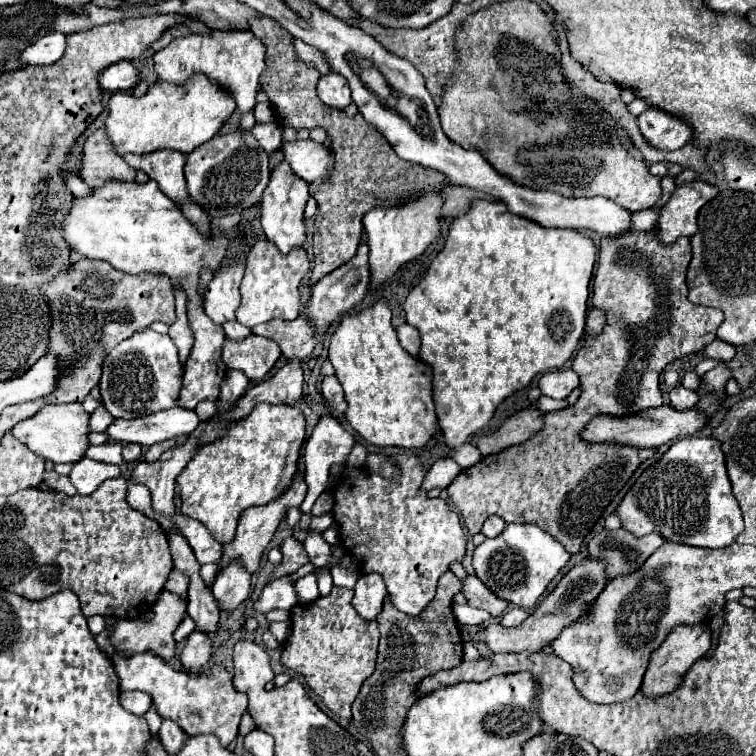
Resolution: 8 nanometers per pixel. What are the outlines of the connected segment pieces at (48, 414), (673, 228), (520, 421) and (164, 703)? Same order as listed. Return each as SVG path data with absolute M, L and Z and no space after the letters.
M49 404L39 410L35 416L17 422L9 434L25 444L31 452L41 456L43 460L51 460L53 464L59 462L77 462L83 452L87 450L87 422L89 414L81 408L81 404Z
M691 180L681 184L659 216L659 238L669 244L679 236L693 236L697 232L699 210L707 202L711 202L717 192L721 192L717 184L709 184L703 180Z
M525 408L517 414L513 414L503 424L503 428L499 428L493 434L482 435L477 440L479 452L482 456L489 456L497 454L509 446L515 446L515 444L529 440L529 436L533 436L537 430L543 428L541 418L543 418L543 412L539 412L537 408Z
M143 652L131 658L121 658L121 656L113 656L113 666L119 678L121 691L143 690L147 694L153 696L153 704L157 708L157 712L161 716L171 716L171 720L175 720L183 732L187 736L199 736L199 734L215 734L223 746L229 746L235 736L237 736L237 726L239 720L243 716L243 712L247 710L247 694L239 692L233 686L233 672L225 670L223 664L213 664L211 668L203 670L201 674L193 674L191 672L183 672L183 670L173 670L171 666L167 666L167 662L163 662L159 656L151 654L151 652Z

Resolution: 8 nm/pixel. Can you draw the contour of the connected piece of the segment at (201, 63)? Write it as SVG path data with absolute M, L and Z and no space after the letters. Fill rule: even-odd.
M215 30L211 36L199 36L199 34L191 34L187 38L177 38L173 40L167 48L155 52L153 62L155 62L155 72L159 74L161 80L169 82L169 84L185 84L193 74L205 74L213 84L217 84L219 88L223 88L237 104L235 112L229 116L229 124L231 126L239 126L241 116L251 112L255 112L255 120L259 124L267 124L267 122L275 122L275 108L269 102L257 104L255 106L255 96L257 96L257 88L259 88L259 78L265 70L265 48L263 44L251 34L251 32L243 32L243 30L235 30L235 32L219 32Z

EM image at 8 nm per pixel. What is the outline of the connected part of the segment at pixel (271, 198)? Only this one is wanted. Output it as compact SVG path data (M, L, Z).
M283 160L271 170L271 180L263 192L261 198L261 226L265 236L275 242L275 246L285 254L295 246L301 246L305 242L305 226L303 226L303 210L309 200L309 186L305 180L301 180L295 172L291 172L291 166Z

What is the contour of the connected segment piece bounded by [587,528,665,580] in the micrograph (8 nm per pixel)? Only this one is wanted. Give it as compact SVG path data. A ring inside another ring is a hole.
M603 530L587 542L589 558L605 560L607 578L613 580L617 576L627 576L641 568L645 560L661 546L665 540L655 532L643 538L635 538L631 532L619 530Z

